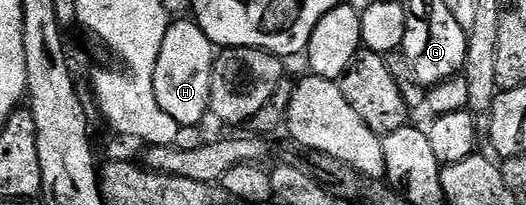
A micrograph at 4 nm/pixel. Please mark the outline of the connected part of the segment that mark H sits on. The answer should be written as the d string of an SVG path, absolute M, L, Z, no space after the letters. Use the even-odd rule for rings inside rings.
M182 18L171 23L164 34L164 42L160 46L160 58L156 58L154 71L154 89L156 102L160 102L160 110L168 114L179 124L203 123L210 110L210 87L212 86L212 70L216 45L204 34L204 30L193 19Z

